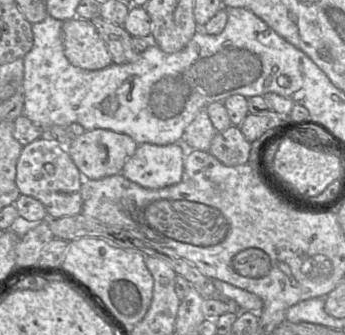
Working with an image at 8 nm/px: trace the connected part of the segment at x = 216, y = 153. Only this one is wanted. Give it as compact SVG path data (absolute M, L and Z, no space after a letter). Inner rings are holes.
M231 125L225 131L216 133L212 139L209 153L226 166L238 166L248 163L250 150L251 143L244 137L240 127Z

